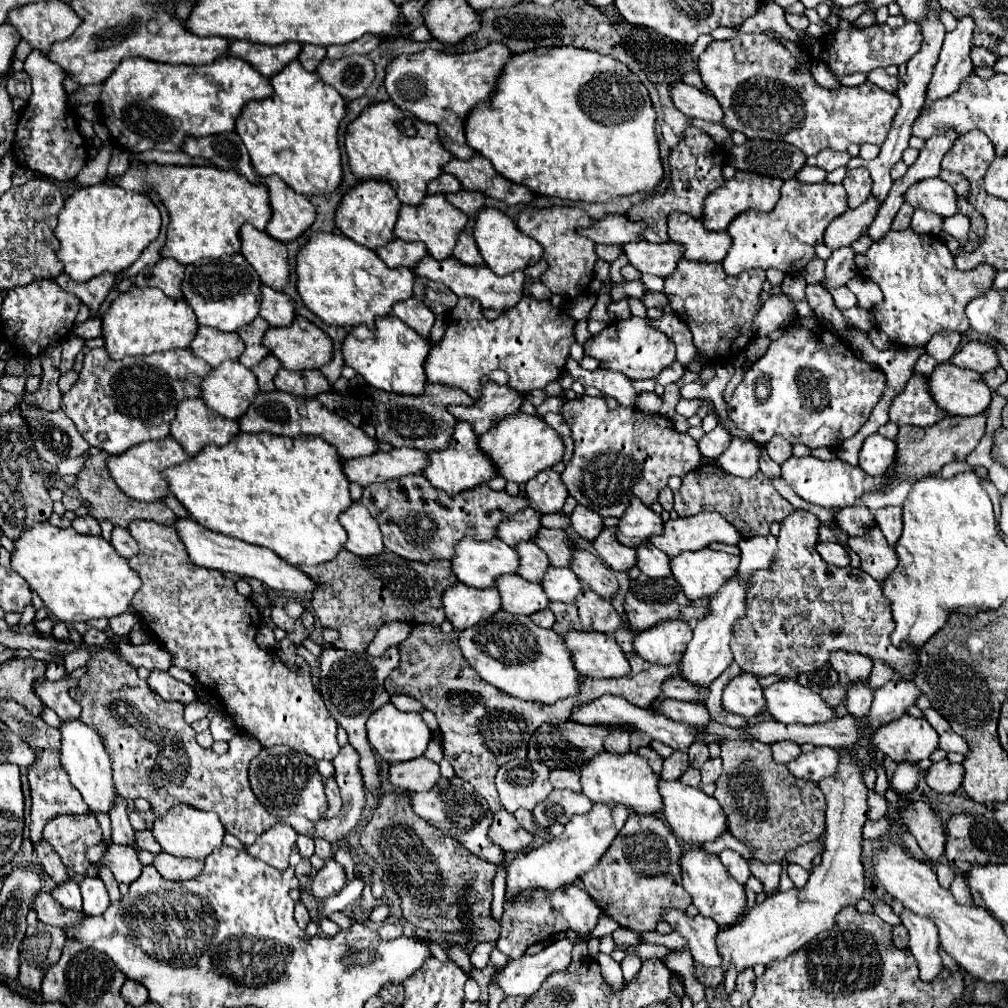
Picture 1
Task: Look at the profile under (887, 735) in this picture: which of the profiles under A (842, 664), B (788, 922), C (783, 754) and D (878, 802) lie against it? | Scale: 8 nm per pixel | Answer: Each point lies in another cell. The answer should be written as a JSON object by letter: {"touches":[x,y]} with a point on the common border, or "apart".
{"A":"apart","B":{"touches":[870,743]},"C":"apart","D":"apart"}

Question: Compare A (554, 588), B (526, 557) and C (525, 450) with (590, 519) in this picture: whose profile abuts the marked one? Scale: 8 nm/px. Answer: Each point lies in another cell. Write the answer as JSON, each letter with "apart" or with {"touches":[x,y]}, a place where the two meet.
{"A":"apart","B":"apart","C":"apart"}

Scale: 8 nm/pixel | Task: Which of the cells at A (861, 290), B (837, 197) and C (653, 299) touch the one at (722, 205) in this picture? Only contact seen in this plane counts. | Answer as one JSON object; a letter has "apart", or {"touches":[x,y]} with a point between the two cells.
{"A":"apart","B":{"touches":[758,210]},"C":"apart"}

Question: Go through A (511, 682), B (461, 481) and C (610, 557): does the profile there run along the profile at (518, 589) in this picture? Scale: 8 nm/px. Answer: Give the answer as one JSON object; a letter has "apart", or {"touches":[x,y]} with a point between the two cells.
{"A":{"touches":[514,613]},"B":"apart","C":"apart"}

